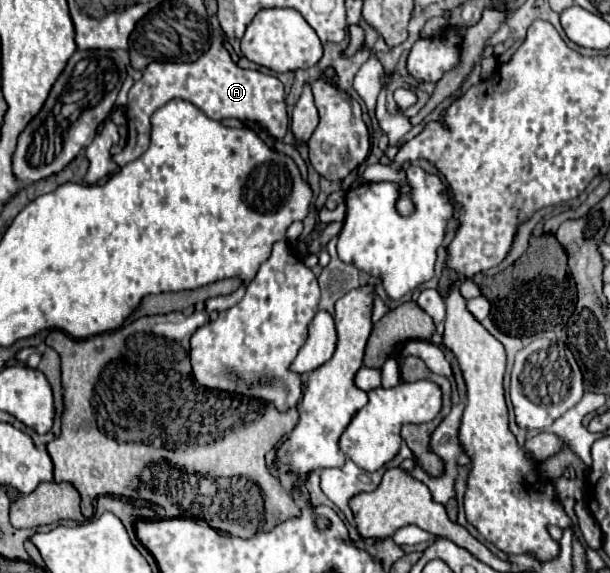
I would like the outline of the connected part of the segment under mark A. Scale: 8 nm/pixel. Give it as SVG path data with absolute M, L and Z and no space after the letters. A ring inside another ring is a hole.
M215 39L211 49L191 63L151 63L143 71L143 77L129 89L127 103L127 127L129 127L129 145L119 155L113 155L113 161L123 167L139 159L151 139L151 115L169 103L171 99L183 99L201 109L209 119L253 119L269 129L277 139L283 139L289 117L283 105L283 85L277 77L265 75L261 71L249 71L233 63L229 51L221 45L221 39Z

